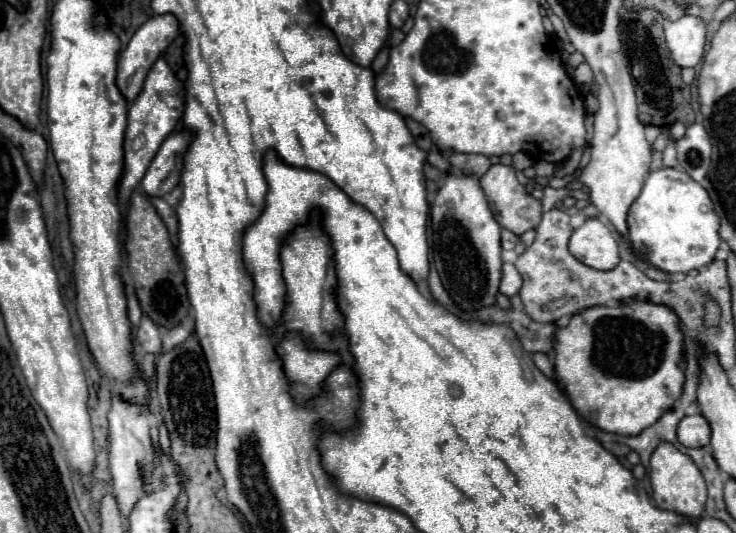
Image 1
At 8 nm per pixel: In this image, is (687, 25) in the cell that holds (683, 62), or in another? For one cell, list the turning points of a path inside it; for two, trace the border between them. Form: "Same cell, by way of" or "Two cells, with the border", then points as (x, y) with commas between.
Same cell, by way of (682, 45)

